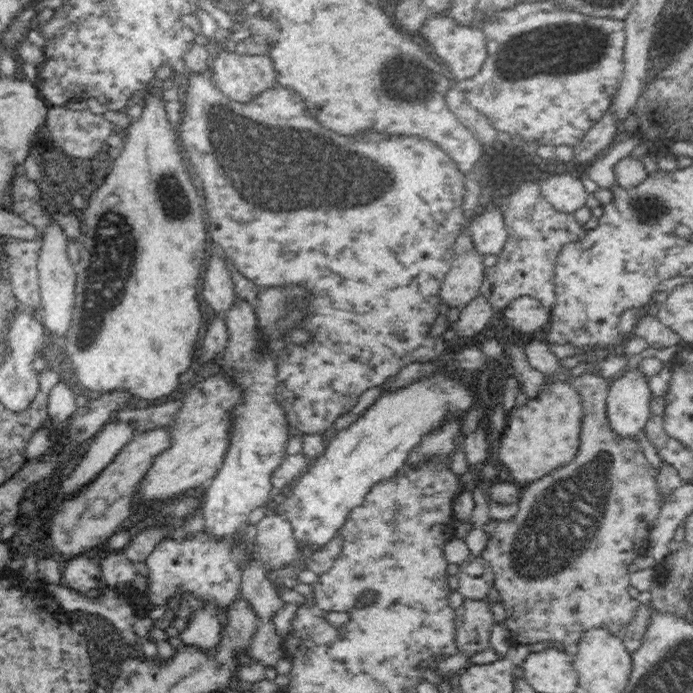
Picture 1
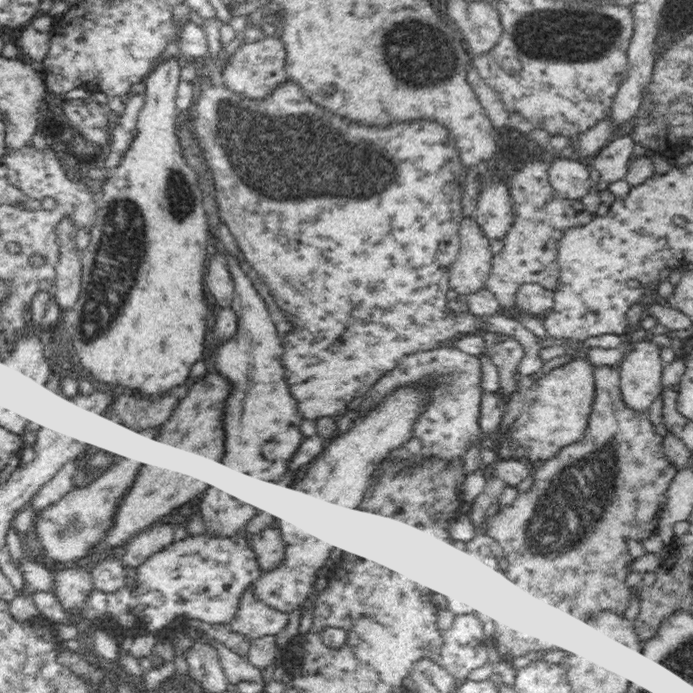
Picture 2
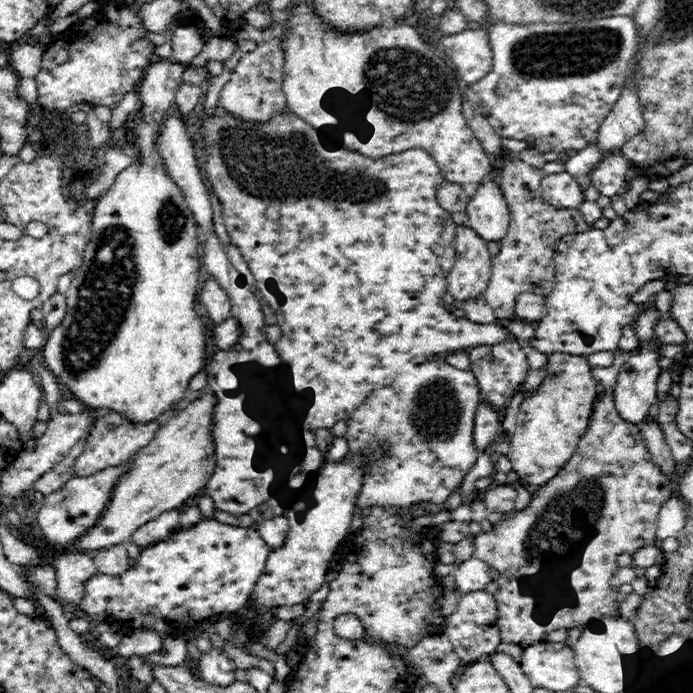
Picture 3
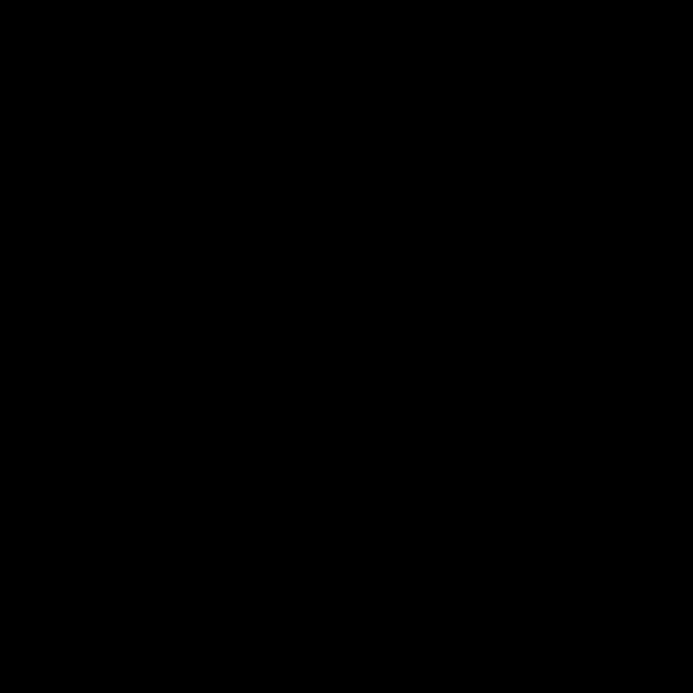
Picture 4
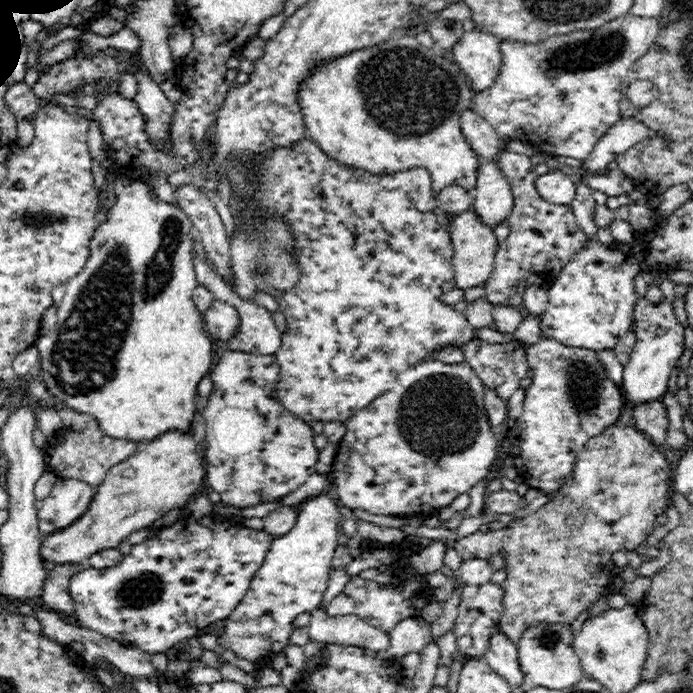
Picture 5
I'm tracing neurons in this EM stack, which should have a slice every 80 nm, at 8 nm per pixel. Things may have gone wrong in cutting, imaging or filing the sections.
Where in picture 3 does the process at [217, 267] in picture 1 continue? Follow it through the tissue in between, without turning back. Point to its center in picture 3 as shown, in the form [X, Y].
[217, 306]

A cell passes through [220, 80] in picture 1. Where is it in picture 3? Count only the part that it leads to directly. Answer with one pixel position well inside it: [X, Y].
[254, 94]

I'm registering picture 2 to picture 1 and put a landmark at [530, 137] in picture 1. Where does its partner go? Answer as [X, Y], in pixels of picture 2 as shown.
[538, 120]

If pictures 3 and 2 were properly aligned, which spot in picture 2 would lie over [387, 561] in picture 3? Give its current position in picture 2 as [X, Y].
[378, 579]

